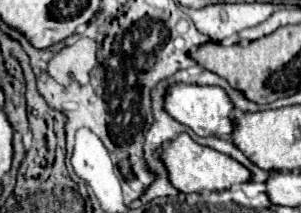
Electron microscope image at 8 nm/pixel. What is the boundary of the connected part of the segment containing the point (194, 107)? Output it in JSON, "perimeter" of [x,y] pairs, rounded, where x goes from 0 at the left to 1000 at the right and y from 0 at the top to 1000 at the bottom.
{"perimeter":[[[571,394],[551,451],[551,516],[611,592],[638,601],[658,638],[757,638],[777,610],[777,488],[764,451],[724,404],[631,404]]]}

